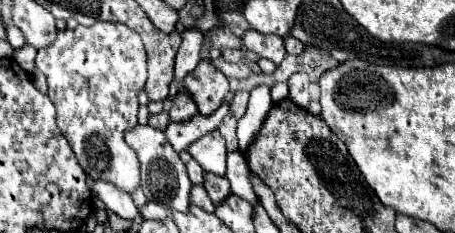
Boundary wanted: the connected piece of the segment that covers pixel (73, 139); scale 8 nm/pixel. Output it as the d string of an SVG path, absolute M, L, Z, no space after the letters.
M95 22L93 26L77 26L75 30L65 28L57 32L53 44L37 52L35 64L47 76L47 96L57 108L55 122L61 134L69 140L79 166L93 180L109 180L125 192L133 192L139 186L139 162L137 154L123 140L123 134L137 126L139 92L145 88L147 78L147 54L141 36L117 22Z

